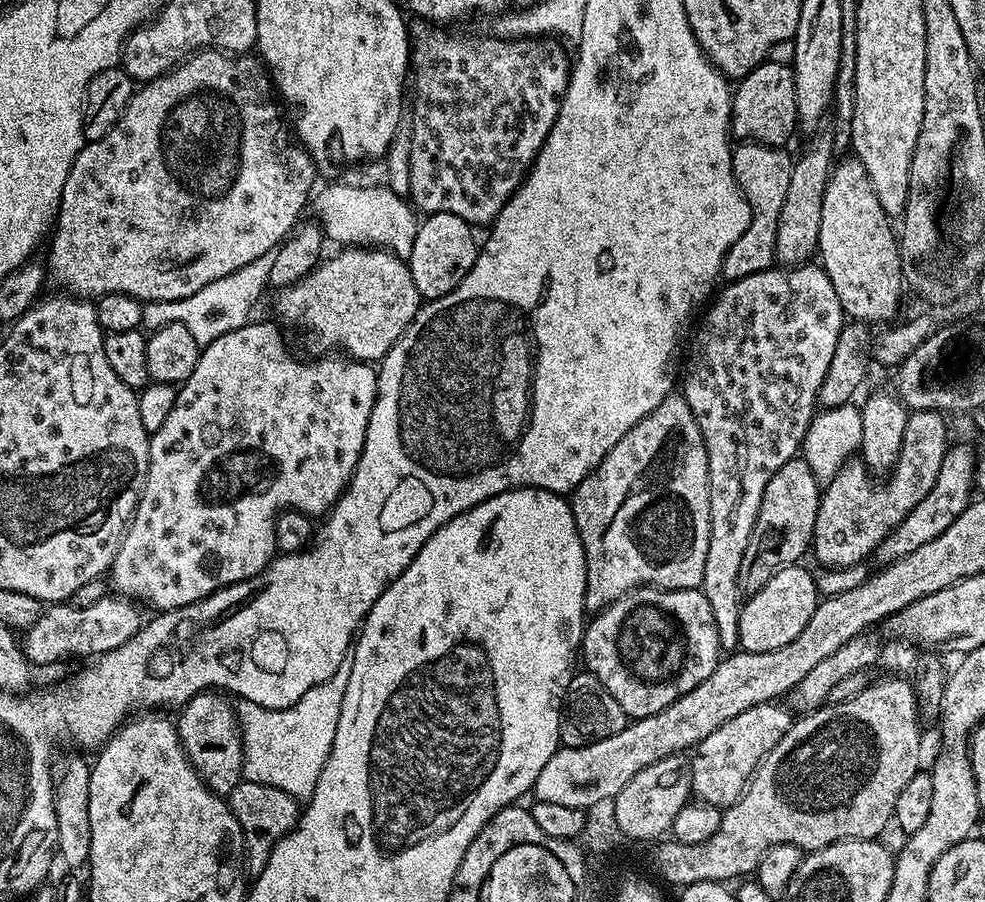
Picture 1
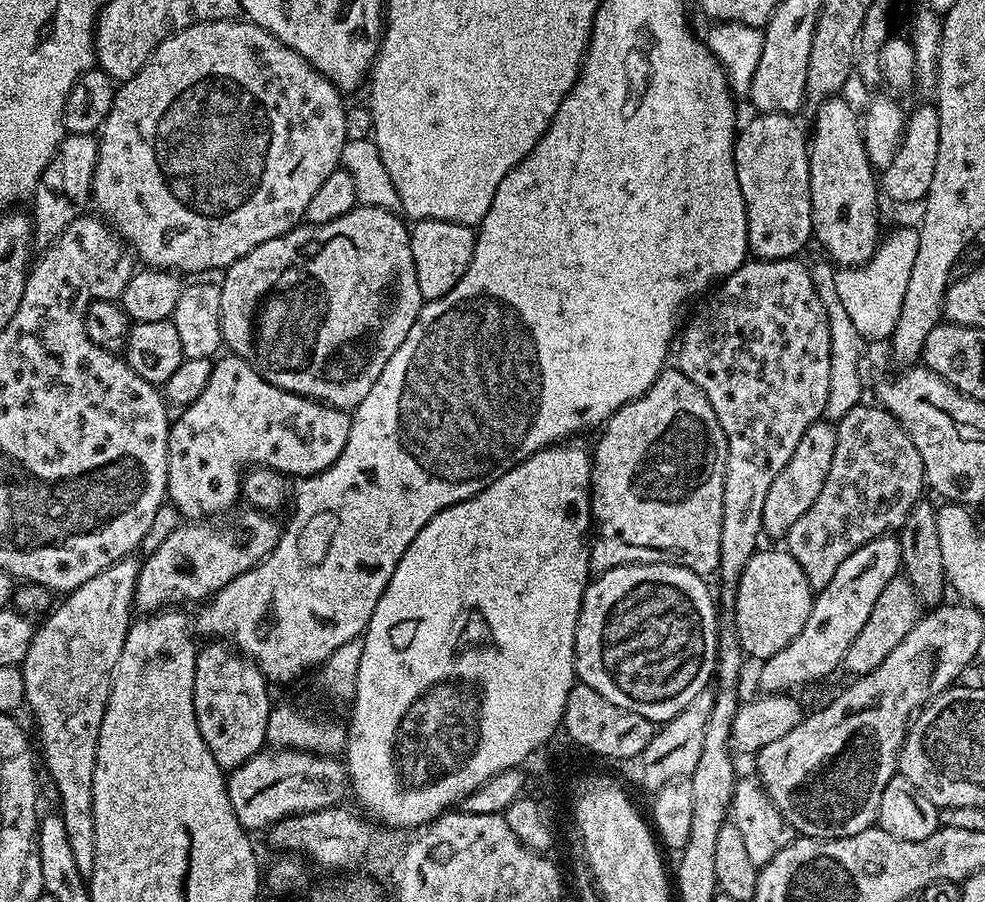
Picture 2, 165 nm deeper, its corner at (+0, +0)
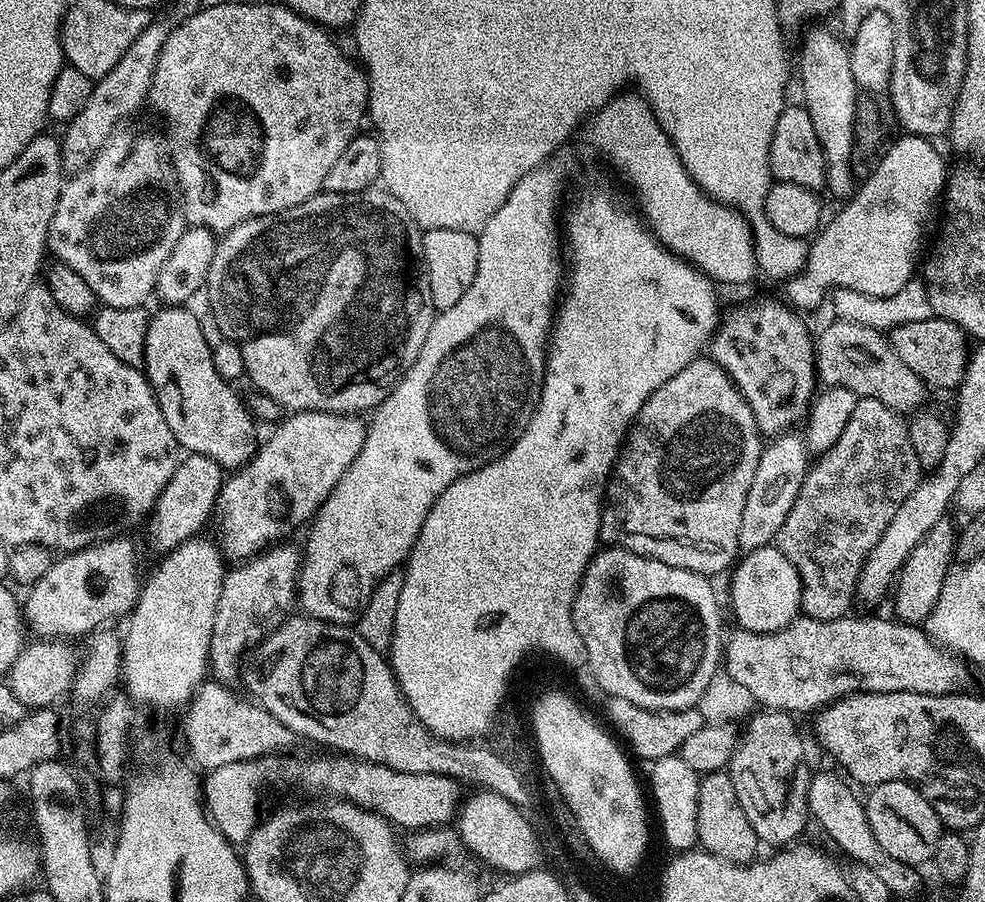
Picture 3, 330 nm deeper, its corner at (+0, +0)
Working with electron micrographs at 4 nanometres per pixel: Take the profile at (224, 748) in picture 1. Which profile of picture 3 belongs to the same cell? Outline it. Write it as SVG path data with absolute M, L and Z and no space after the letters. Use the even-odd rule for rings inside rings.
M277 542L265 548L259 556L237 563L233 567L236 569L233 572L231 569L224 577L208 651L211 675L221 684L232 686L235 680L241 679L242 665L249 653L293 611L298 596L302 552L288 543L292 542Z

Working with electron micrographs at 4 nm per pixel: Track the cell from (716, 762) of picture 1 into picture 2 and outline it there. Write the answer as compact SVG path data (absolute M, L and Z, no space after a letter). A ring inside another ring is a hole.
M895 535L879 536L877 540L866 542L838 570L834 570L834 578L825 588L815 593L810 618L806 618L806 626L802 626L802 634L790 642L778 654L759 665L760 692L764 694L784 694L799 684L808 684L811 680L820 680L839 669L844 663L844 655L852 649L854 638L858 638L858 630L866 626L866 618L870 618L870 610L874 610L874 602L878 602L878 594L886 590L886 586L901 571L900 542Z

